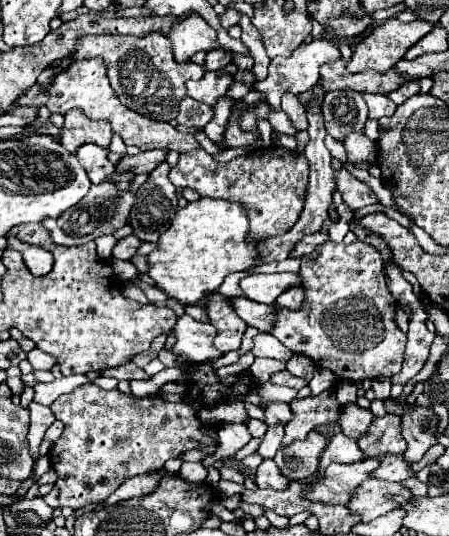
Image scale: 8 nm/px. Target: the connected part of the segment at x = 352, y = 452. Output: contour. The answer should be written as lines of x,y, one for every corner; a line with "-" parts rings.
336,434
330,444
326,446
324,454
322,454
322,460
320,460
320,470
316,474
316,478
320,478
324,474
324,468
330,464
330,462
338,462
338,464
354,464
354,462
360,462
362,460
362,454
360,454
360,448
358,448
358,442
350,436
344,436
344,434

